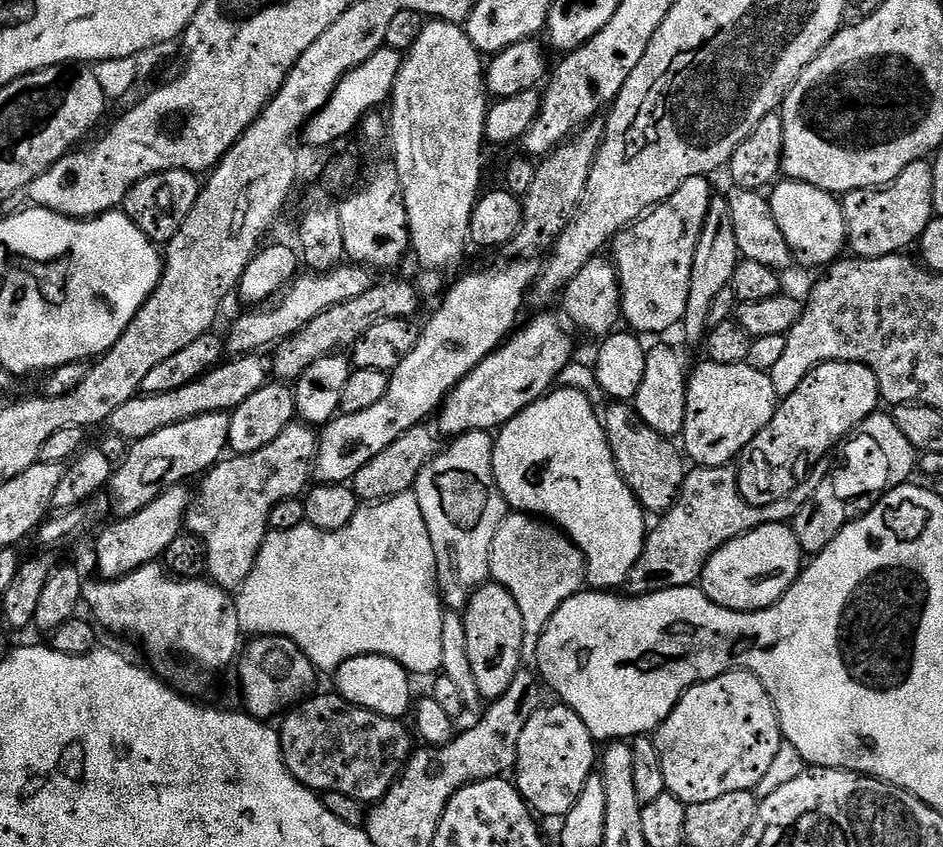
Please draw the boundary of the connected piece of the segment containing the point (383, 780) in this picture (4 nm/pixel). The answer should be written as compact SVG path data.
M312 694L301 700L278 724L282 758L290 774L299 784L305 784L317 794L337 792L346 794L365 806L377 804L390 790L412 756L414 736L409 725L407 728L405 721L395 716L374 714L374 710L354 706L345 696L339 694L316 695Z

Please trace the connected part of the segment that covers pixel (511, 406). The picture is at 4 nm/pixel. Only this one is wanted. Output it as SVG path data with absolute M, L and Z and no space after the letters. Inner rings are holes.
M536 316L522 328L513 331L501 347L491 352L481 364L474 366L474 370L470 370L470 374L466 374L462 382L458 382L458 386L454 386L454 390L444 397L444 403L438 409L438 432L441 437L455 438L465 436L468 432L491 433L493 430L499 430L506 422L510 422L510 418L526 410L526 406L553 391L563 368L574 360L572 340L568 337L567 330L552 316Z

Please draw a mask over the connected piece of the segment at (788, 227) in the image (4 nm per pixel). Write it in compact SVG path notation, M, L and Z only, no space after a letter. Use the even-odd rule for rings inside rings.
M784 178L771 189L770 203L774 222L778 222L778 230L782 230L782 238L786 238L793 257L799 263L801 260L812 268L823 269L841 259L843 252L840 251L845 251L848 231L844 205L833 193L804 184L801 180Z

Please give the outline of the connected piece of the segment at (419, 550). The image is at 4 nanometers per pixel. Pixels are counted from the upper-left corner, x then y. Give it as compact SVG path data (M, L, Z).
M415 491L403 492L389 500L368 502L361 506L354 518L342 530L323 532L314 526L302 523L294 526L294 530L281 532L269 531L262 542L262 550L254 562L254 570L250 570L250 578L235 593L236 609L241 633L249 637L285 636L290 638L310 658L310 662L318 670L335 670L342 666L344 660L355 656L385 656L391 660L409 662L408 660L432 660L438 662L442 658L442 620L446 611L436 583L436 559L434 546L430 542L430 530L426 530L426 518L422 518L422 506L418 506Z

